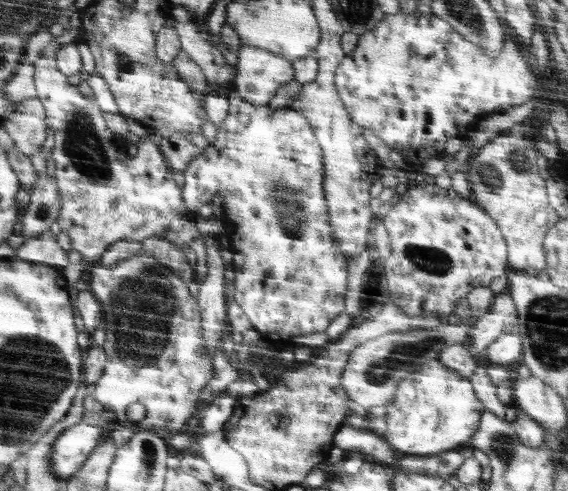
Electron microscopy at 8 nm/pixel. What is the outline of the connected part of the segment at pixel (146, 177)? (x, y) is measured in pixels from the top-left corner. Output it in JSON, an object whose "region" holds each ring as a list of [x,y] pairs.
{"region":[[[76,29],[65,32],[60,37],[54,37],[54,41],[41,51],[39,59],[34,64],[34,83],[37,90],[37,98],[41,101],[46,112],[46,122],[53,129],[52,158],[55,165],[52,167],[57,181],[61,207],[56,221],[63,233],[67,233],[71,239],[72,249],[81,253],[82,262],[98,264],[101,256],[107,249],[119,240],[143,241],[149,237],[167,239],[179,249],[191,249],[197,255],[196,279],[203,280],[207,276],[207,249],[205,249],[204,237],[197,228],[196,221],[189,219],[191,210],[187,209],[184,197],[181,197],[179,185],[173,181],[173,174],[169,169],[169,163],[164,153],[151,141],[149,135],[139,137],[137,143],[137,158],[127,154],[124,141],[111,129],[105,126],[103,116],[105,113],[89,97],[85,97],[77,86],[67,84],[67,77],[61,73],[57,65],[58,50],[69,43],[78,42]]]}

